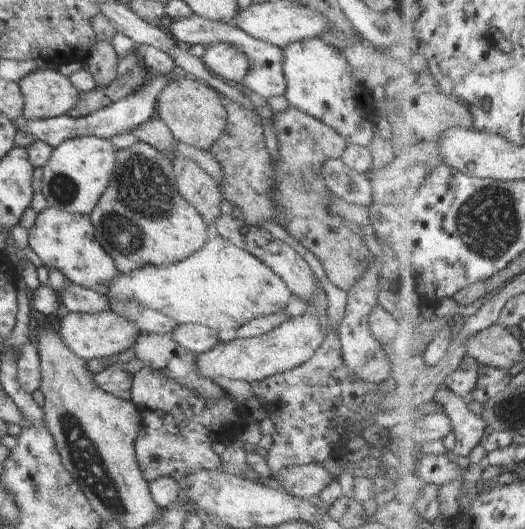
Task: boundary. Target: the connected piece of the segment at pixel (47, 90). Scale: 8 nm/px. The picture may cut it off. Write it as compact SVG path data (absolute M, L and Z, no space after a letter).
M55 67L31 72L17 83L23 94L23 118L28 120L66 115L76 106L80 94Z

